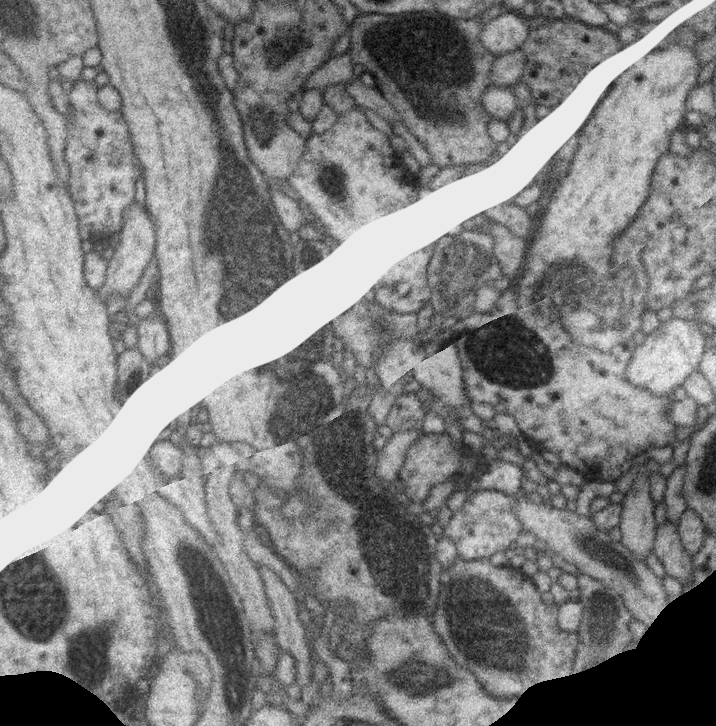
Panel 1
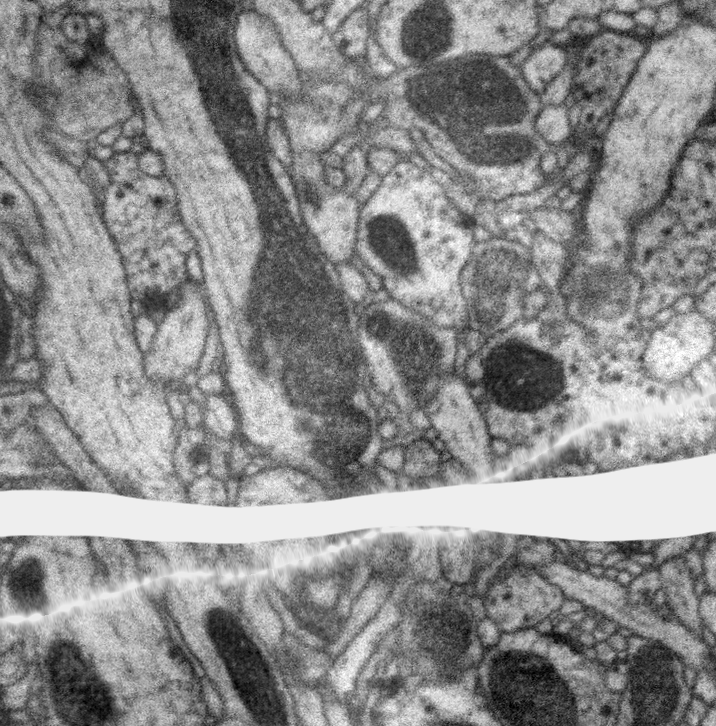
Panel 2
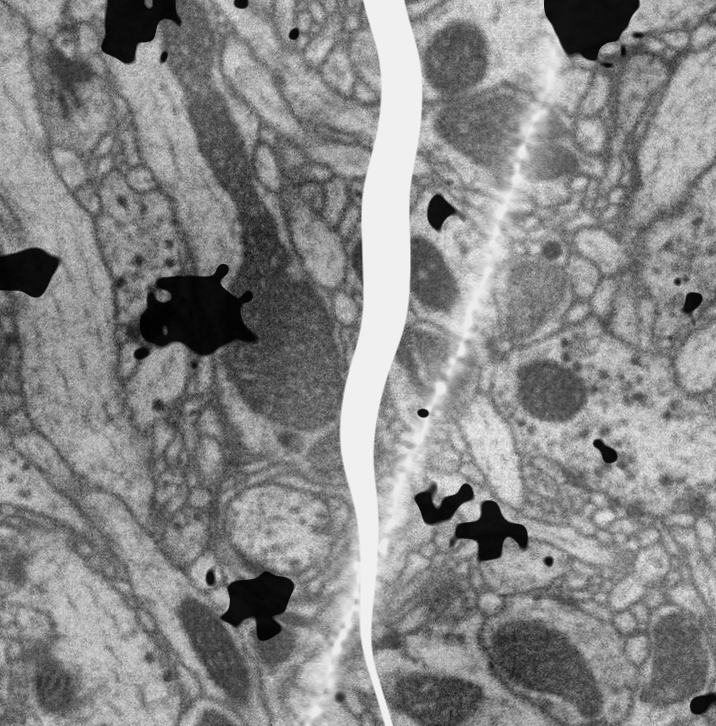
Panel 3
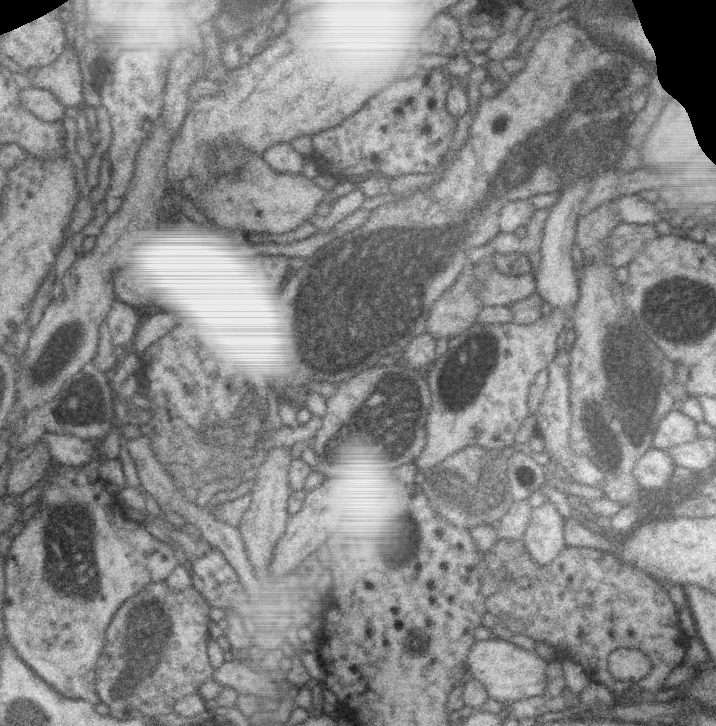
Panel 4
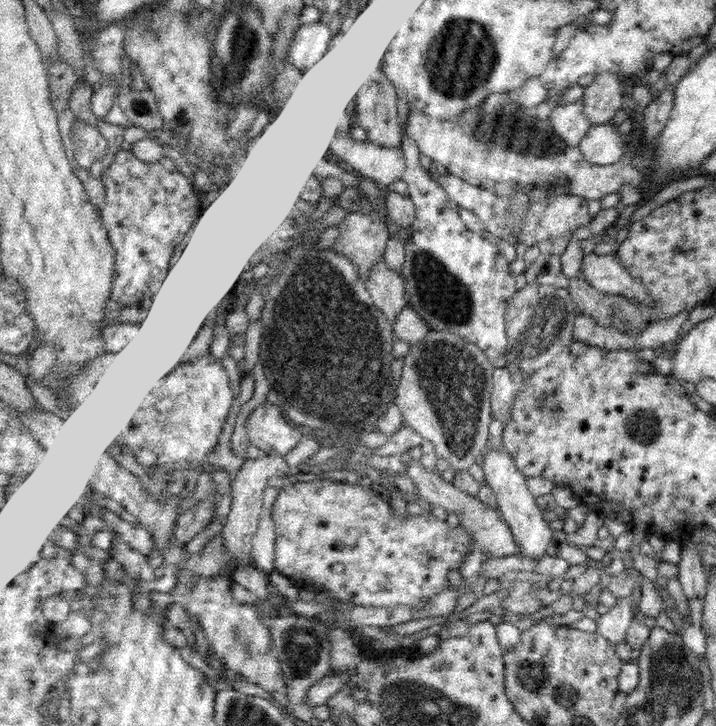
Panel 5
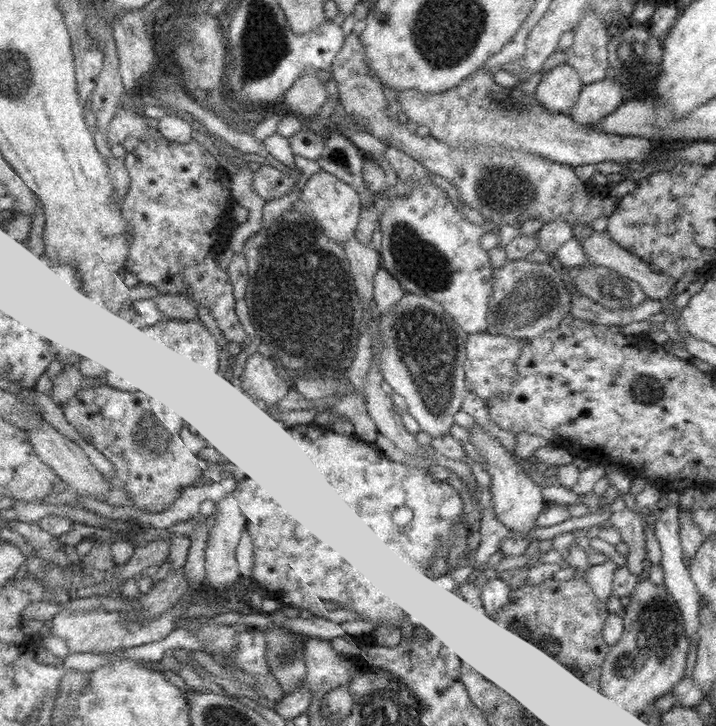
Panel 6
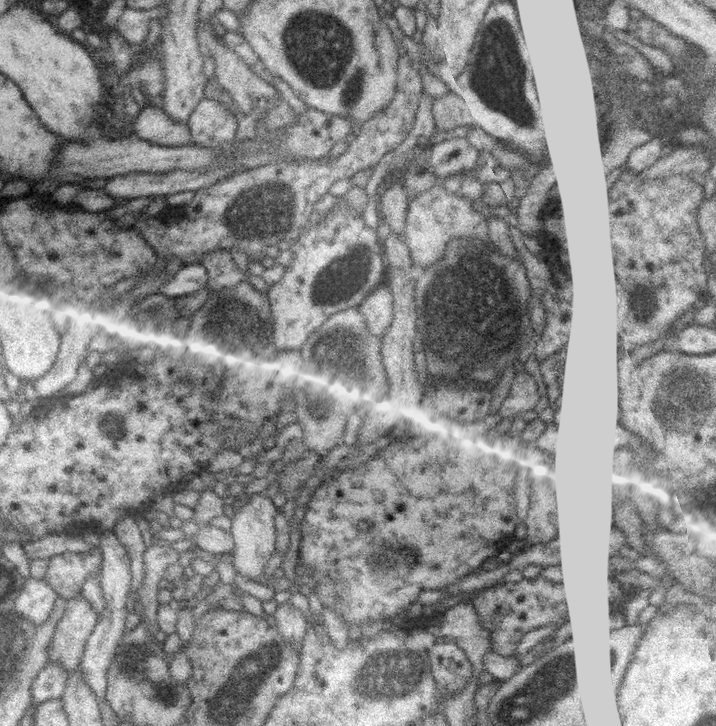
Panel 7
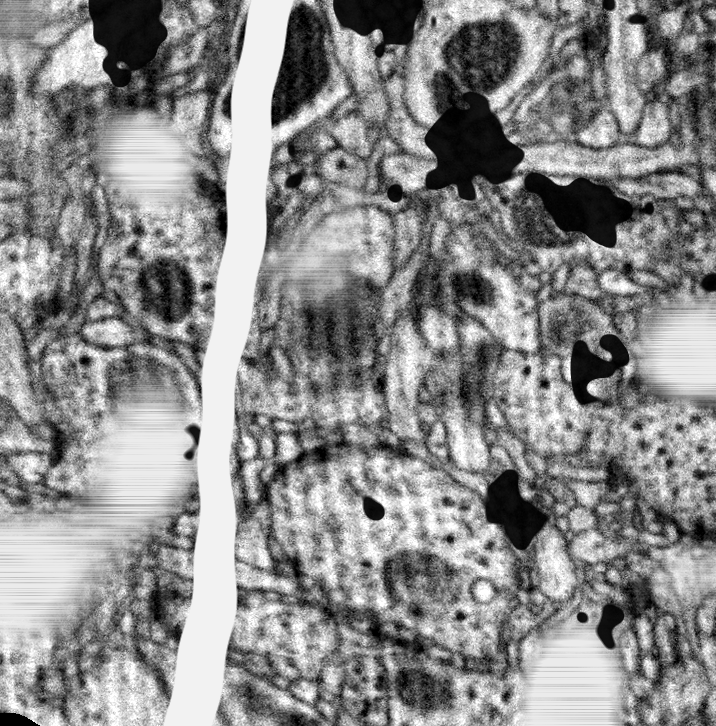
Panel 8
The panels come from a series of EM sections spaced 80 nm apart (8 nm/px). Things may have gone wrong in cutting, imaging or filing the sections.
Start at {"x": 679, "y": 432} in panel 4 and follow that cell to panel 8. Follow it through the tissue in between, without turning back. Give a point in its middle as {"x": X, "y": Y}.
{"x": 603, "y": 132}

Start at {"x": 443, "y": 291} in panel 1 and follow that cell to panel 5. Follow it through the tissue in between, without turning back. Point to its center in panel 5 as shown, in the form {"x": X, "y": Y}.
{"x": 540, "y": 323}

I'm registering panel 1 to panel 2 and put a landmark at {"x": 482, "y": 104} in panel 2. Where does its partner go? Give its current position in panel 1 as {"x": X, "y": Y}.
{"x": 436, "y": 63}

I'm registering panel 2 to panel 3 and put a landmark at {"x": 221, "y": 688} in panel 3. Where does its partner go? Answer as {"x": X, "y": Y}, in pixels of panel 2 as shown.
{"x": 247, "y": 700}

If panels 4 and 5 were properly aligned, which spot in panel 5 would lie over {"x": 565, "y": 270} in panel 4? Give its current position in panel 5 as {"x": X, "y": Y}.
{"x": 380, "y": 151}

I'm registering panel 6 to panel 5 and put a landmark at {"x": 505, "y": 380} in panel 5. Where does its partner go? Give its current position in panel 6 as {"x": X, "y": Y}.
{"x": 482, "y": 348}

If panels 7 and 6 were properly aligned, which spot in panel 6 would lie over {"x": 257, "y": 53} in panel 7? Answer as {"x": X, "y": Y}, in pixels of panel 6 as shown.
{"x": 513, "y": 27}

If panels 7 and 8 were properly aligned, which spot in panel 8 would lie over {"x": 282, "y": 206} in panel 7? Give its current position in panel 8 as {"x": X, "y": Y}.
{"x": 526, "y": 212}

